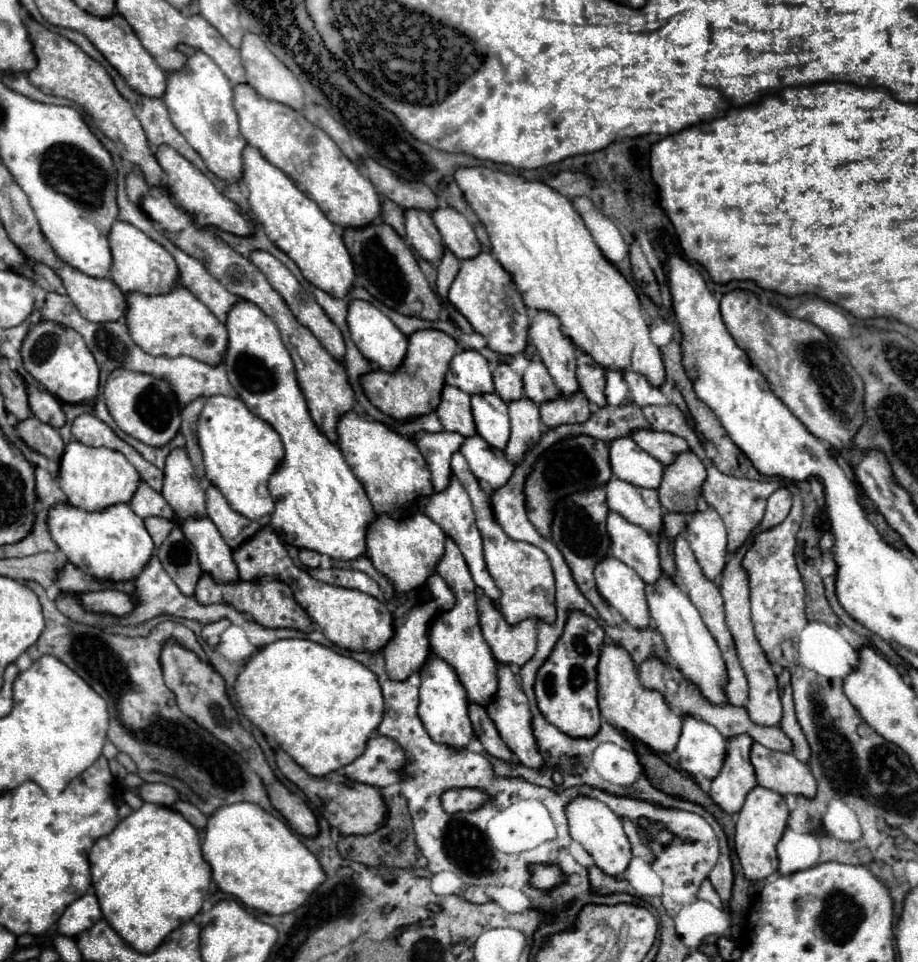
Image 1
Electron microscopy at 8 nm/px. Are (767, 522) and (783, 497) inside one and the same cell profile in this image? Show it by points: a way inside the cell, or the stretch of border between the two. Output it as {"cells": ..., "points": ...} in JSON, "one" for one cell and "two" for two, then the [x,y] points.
{"cells":"one","points":[[777,518],[772,504]]}

